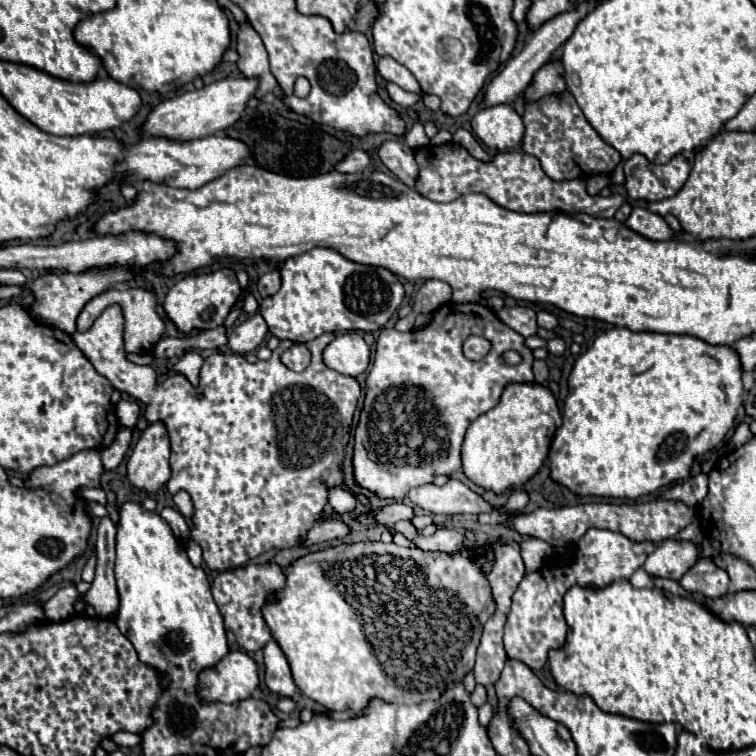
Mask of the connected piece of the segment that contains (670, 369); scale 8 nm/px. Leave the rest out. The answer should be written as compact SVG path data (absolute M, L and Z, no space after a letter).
M611 328L603 332L593 346L581 354L571 370L568 378L569 392L563 406L563 426L557 428L551 446L549 446L549 470L551 480L569 488L573 494L579 496L603 496L603 498L627 498L635 500L647 494L657 492L659 488L675 482L685 480L691 474L691 466L697 456L707 454L713 450L729 432L735 422L737 408L743 402L743 384L741 384L741 366L739 356L729 346L711 346L695 336L679 336L679 334L657 334L657 332L631 332L627 328Z

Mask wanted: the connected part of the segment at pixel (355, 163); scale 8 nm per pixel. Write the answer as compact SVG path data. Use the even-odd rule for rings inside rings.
M351 150L343 162L339 162L339 172L363 172L371 162L371 156L365 150Z

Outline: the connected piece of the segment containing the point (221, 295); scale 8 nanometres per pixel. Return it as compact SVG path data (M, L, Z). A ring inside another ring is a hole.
M229 268L207 272L207 274L189 274L181 282L177 282L173 288L169 288L163 300L163 308L169 320L177 326L181 334L191 334L193 330L211 330L223 324L239 292L241 288L239 288L237 276Z

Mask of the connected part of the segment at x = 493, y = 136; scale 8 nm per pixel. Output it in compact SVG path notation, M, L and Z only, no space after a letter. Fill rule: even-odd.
M497 104L479 110L471 120L471 128L493 154L515 150L525 130L521 116L509 104Z

